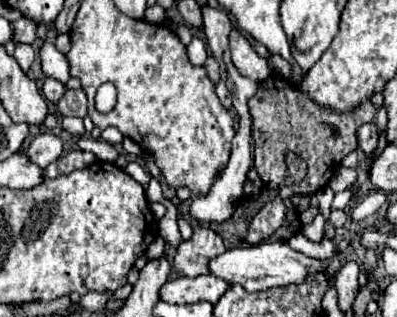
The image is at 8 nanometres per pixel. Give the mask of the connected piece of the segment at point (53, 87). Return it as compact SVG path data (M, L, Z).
M46 79L44 81L44 85L42 85L42 93L44 93L44 97L48 99L48 101L52 101L54 105L60 101L60 97L64 95L64 85L60 83L60 81L56 81L56 79Z

